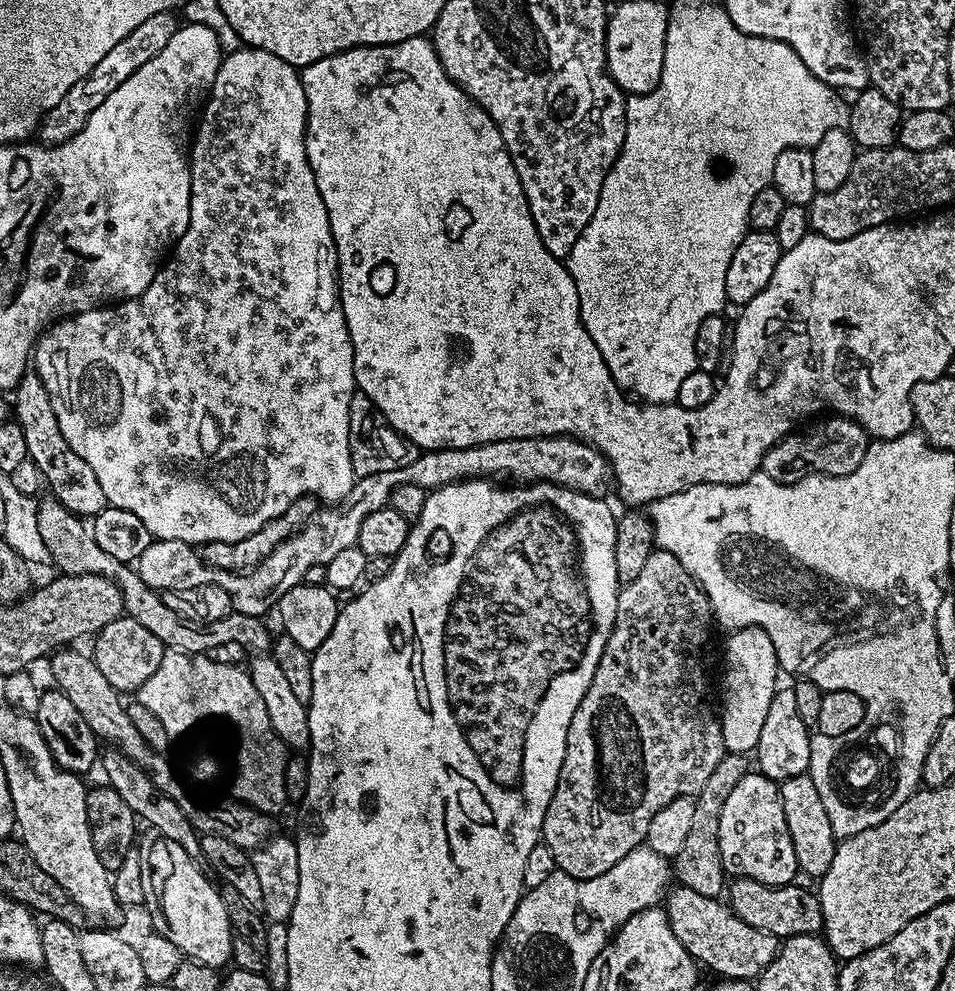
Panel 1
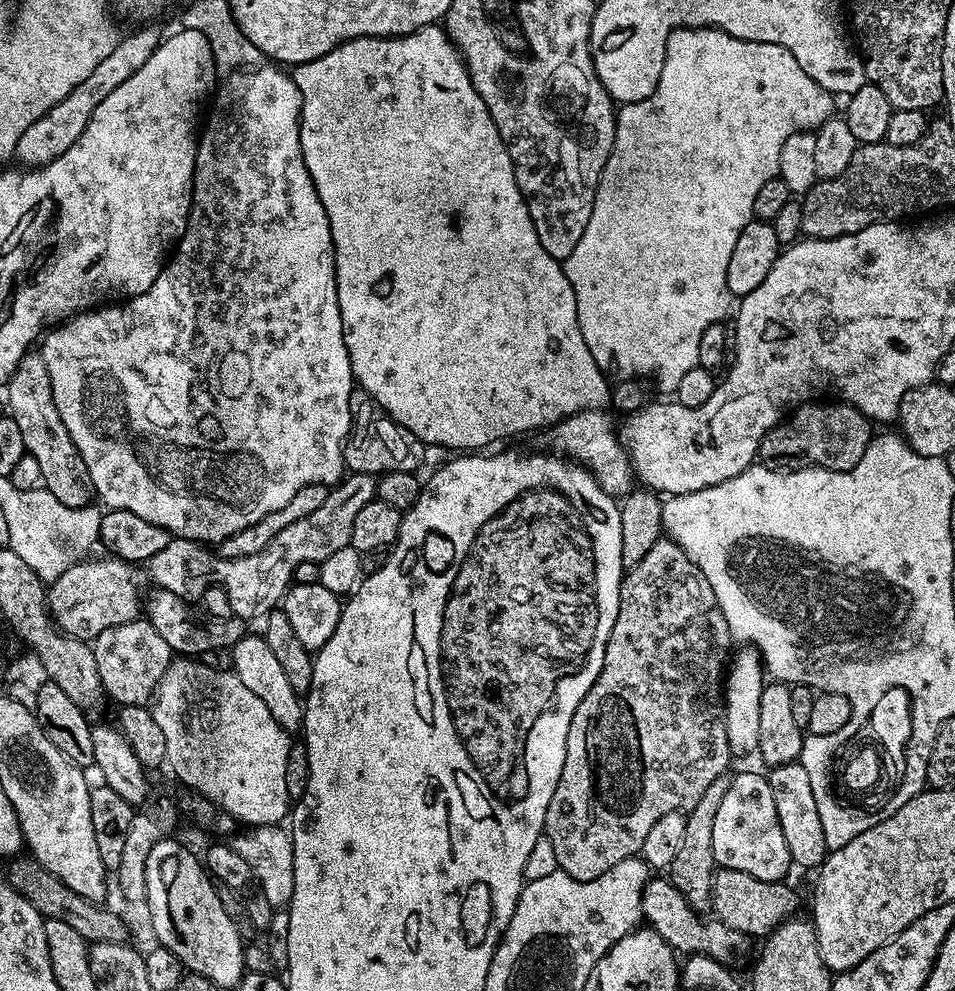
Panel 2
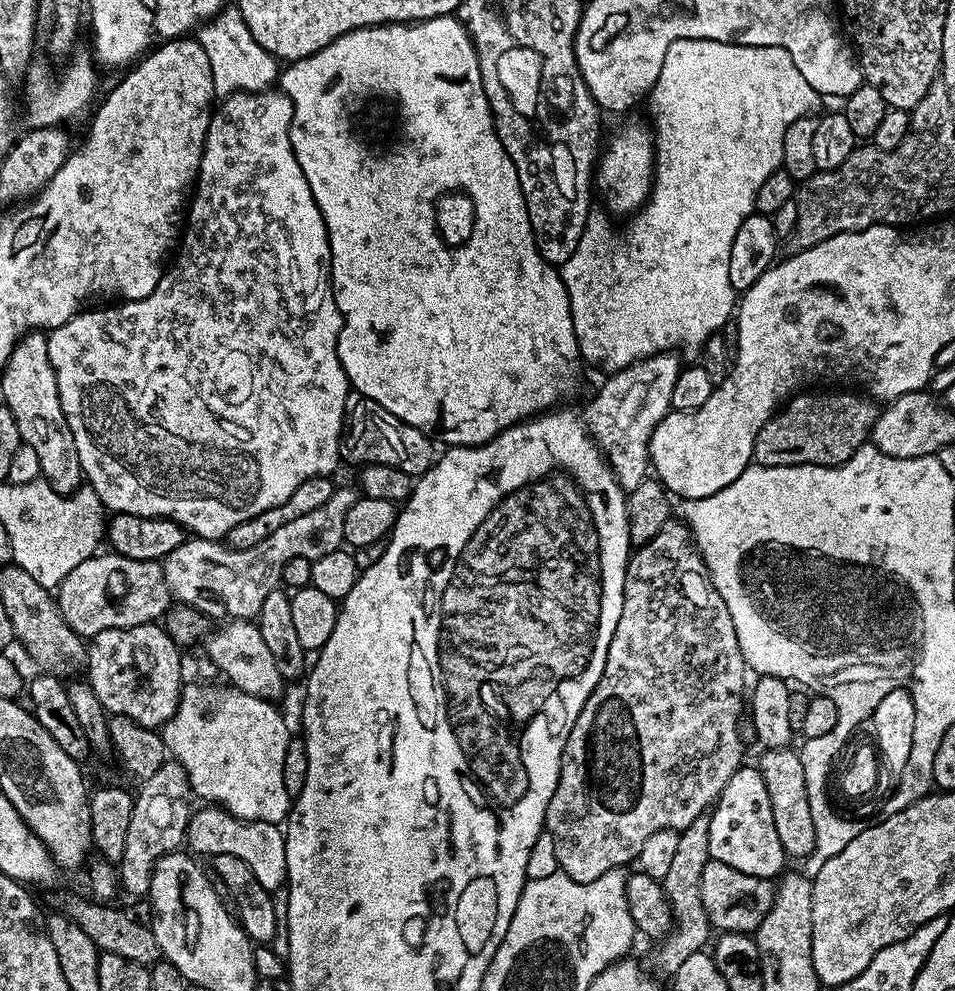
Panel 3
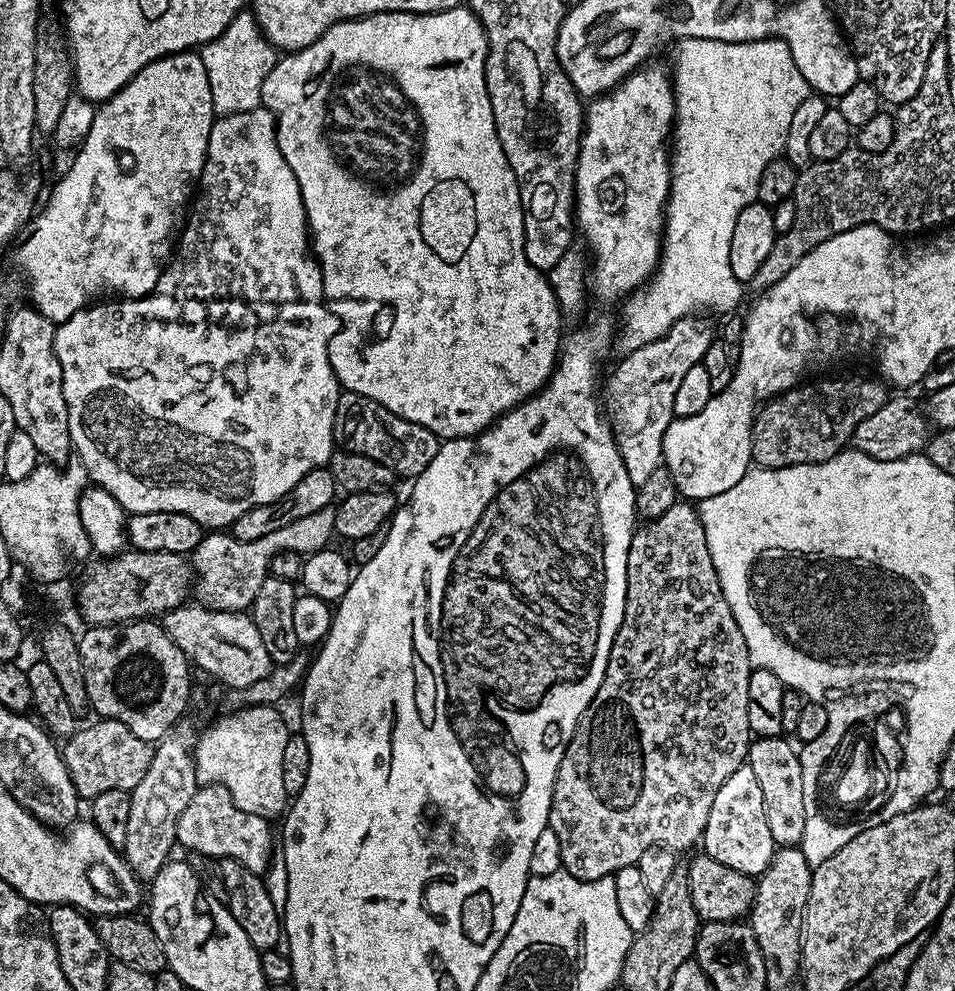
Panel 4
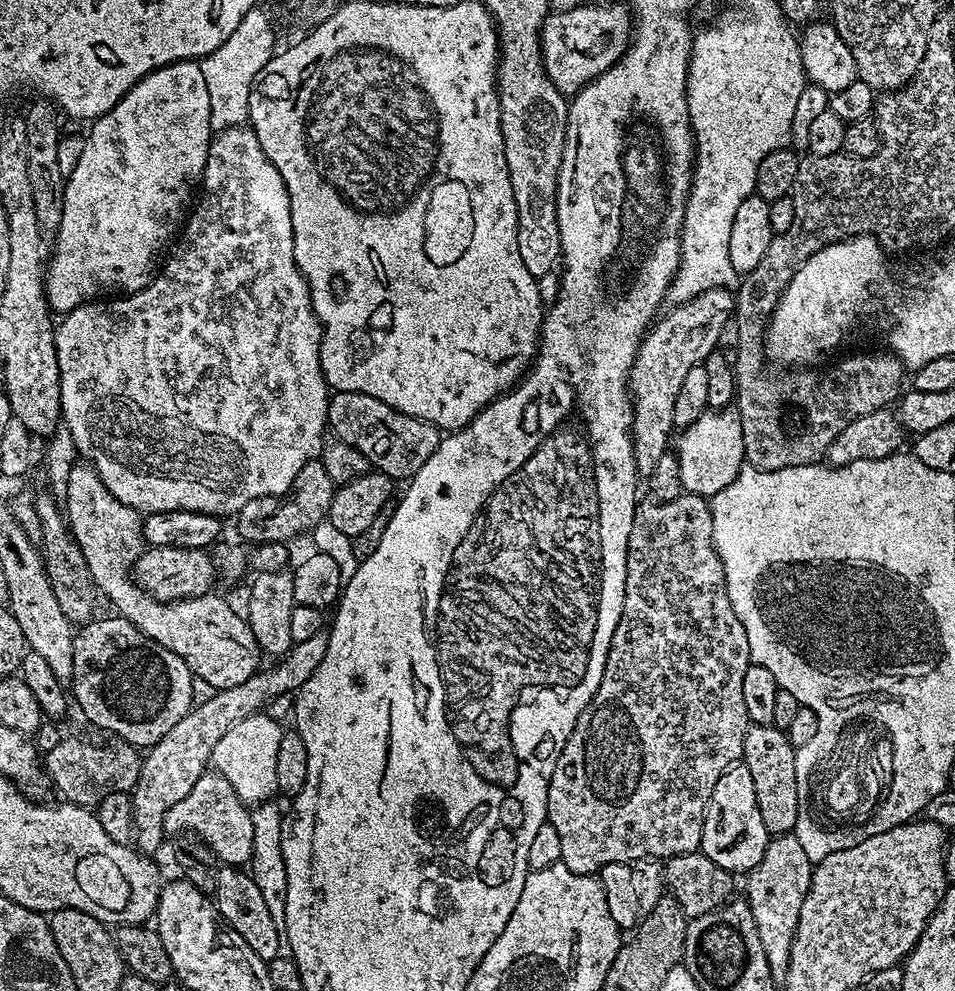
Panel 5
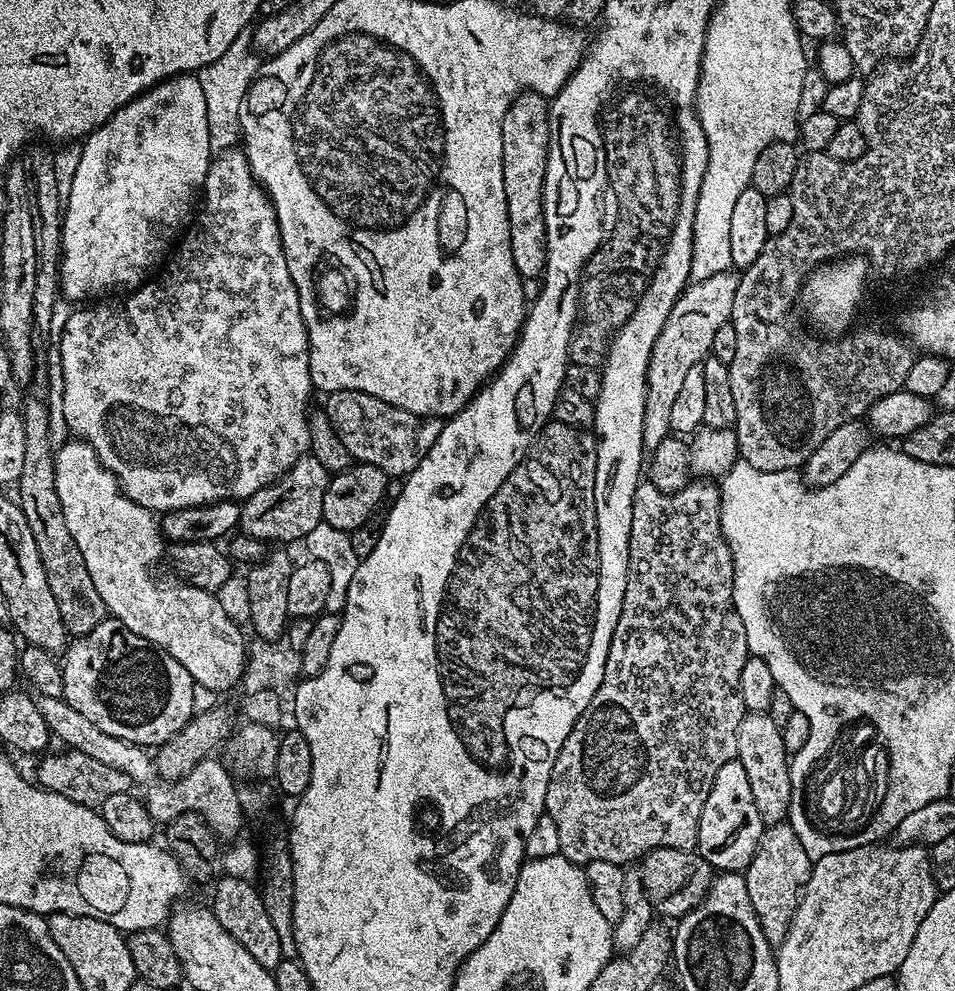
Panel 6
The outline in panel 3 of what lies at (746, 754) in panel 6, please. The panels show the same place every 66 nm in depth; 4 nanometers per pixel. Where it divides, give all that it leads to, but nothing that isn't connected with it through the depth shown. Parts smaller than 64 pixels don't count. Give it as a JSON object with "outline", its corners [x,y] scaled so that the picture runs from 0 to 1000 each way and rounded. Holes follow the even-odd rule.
{"outline":[[[828,754],[806,755],[794,768],[798,789],[802,789],[802,801],[806,801],[806,817],[810,821],[810,838],[815,838],[815,850],[819,850],[822,865],[847,864],[854,859],[852,825],[848,822],[848,805],[844,801],[844,777],[842,763],[829,759]]]}

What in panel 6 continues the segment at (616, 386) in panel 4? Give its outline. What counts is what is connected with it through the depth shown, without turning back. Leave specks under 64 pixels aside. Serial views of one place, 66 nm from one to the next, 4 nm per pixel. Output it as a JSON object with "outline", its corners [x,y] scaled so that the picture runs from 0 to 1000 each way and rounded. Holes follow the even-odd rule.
{"outline":[[[763,272],[721,286],[710,302],[703,307],[702,321],[685,345],[685,353],[679,366],[679,393],[676,394],[676,418],[674,419],[674,451],[682,454],[704,436],[702,414],[714,394],[718,376],[729,367],[736,367],[748,345],[748,337],[756,328],[763,326],[769,309],[769,293],[773,293],[773,279]]]}

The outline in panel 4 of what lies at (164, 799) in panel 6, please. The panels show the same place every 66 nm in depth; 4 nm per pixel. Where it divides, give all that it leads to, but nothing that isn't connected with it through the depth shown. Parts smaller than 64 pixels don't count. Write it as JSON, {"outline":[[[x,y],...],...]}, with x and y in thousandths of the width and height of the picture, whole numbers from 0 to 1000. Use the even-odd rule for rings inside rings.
{"outline":[[[215,791],[206,794],[203,805],[191,817],[184,835],[184,850],[198,861],[210,860],[213,864],[244,868],[258,878],[276,882],[287,861],[285,838],[282,828],[269,821],[260,821],[245,811],[240,797],[230,791]]]}

